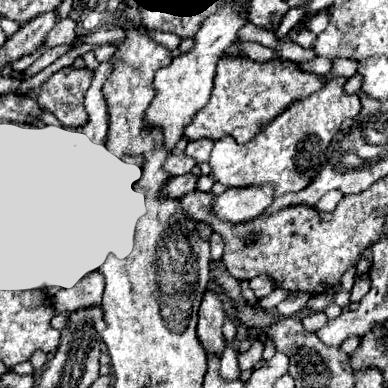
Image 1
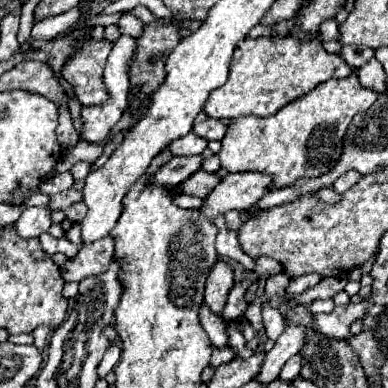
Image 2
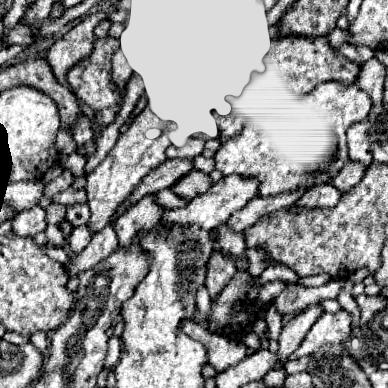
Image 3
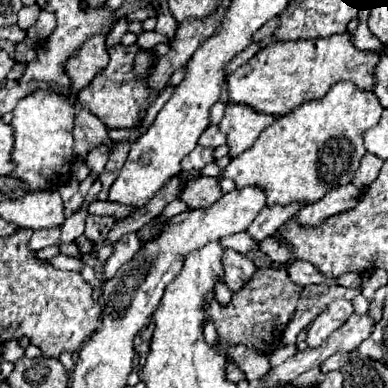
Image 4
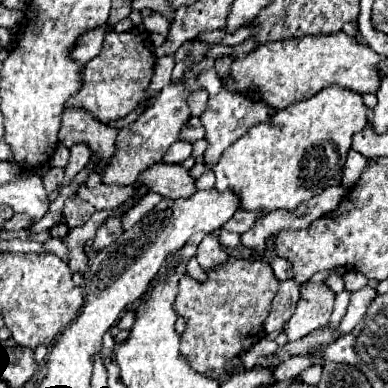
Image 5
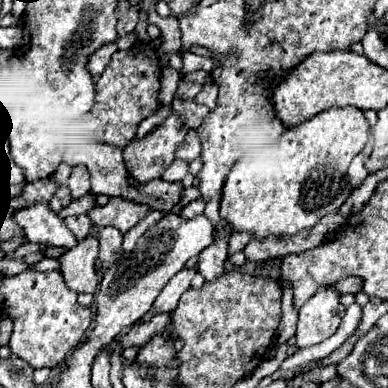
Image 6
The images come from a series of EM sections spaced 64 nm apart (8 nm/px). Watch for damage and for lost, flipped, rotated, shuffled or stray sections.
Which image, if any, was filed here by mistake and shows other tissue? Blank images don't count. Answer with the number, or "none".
none

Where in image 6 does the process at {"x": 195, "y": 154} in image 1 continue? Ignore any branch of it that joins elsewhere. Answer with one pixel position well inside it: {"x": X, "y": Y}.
{"x": 191, "y": 148}

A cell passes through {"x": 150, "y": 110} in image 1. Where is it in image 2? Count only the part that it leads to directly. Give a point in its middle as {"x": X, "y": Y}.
{"x": 201, "y": 64}

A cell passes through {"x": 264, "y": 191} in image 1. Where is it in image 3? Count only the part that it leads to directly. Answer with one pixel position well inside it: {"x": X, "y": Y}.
{"x": 230, "y": 194}

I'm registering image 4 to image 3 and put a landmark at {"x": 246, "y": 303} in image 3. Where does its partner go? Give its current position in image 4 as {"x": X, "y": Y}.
{"x": 269, "y": 307}

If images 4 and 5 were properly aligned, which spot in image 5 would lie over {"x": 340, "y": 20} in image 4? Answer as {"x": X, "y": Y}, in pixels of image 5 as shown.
{"x": 331, "y": 20}

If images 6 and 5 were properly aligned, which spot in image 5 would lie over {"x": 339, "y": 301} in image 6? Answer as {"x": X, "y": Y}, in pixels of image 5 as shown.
{"x": 335, "y": 284}

